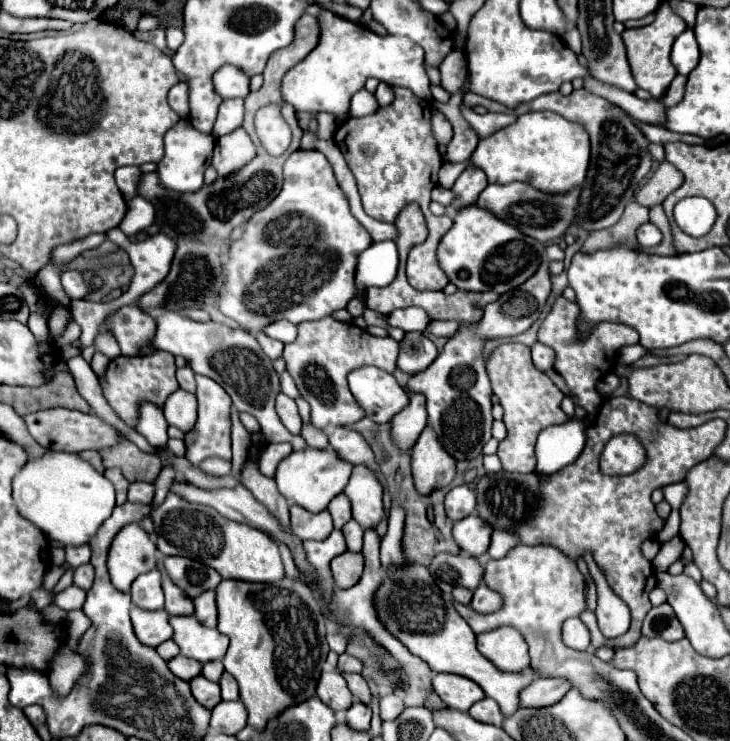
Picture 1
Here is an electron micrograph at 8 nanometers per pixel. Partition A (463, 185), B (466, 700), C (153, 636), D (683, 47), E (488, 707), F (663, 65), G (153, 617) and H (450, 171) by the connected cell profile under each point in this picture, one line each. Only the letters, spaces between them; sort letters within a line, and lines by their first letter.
A
B
C G
D
E
F
H

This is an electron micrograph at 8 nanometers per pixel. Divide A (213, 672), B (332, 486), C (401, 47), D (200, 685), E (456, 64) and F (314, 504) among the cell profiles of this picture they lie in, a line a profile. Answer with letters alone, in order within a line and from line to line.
A
B F
C
D
E

